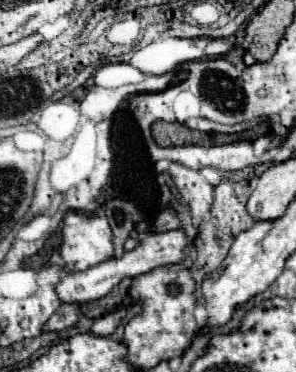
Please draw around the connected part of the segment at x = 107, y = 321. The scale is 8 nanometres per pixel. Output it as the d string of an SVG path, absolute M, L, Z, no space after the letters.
M114 312L114 314L108 314L108 316L102 316L98 320L94 320L92 324L92 332L94 334L112 334L118 326L118 320L122 318L122 314Z

